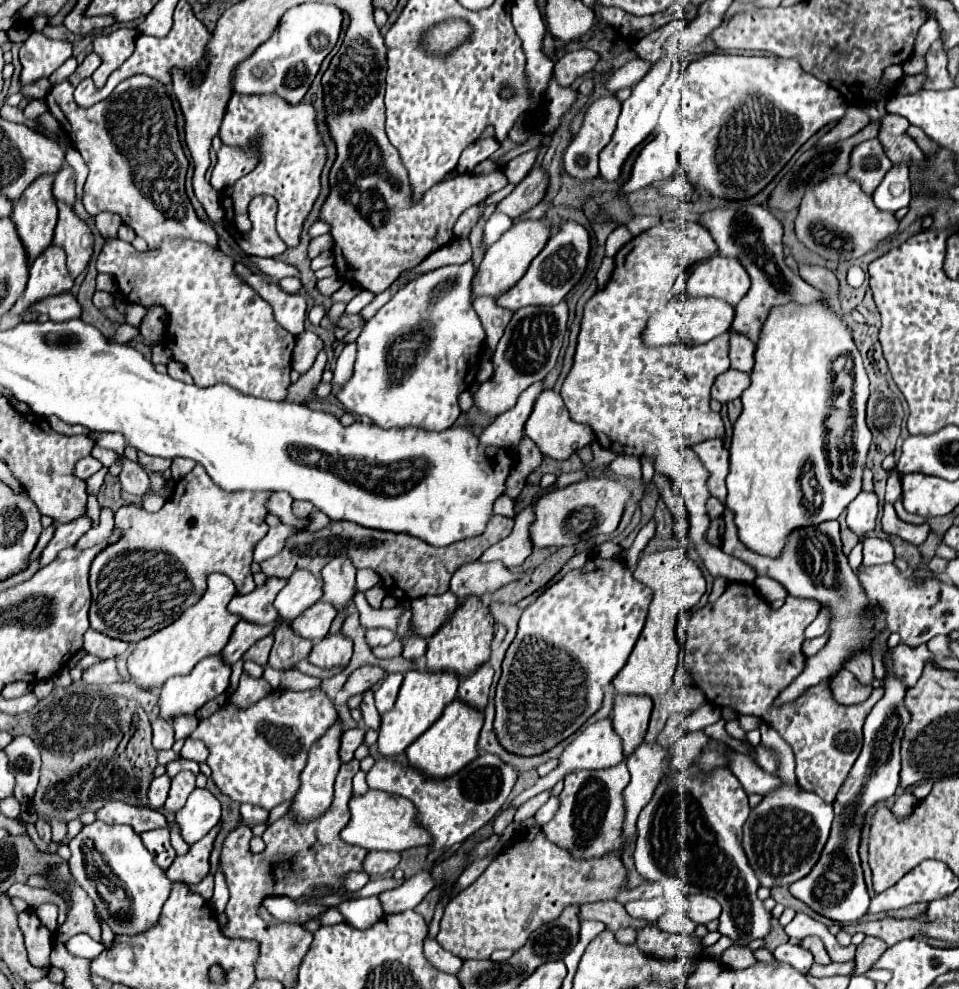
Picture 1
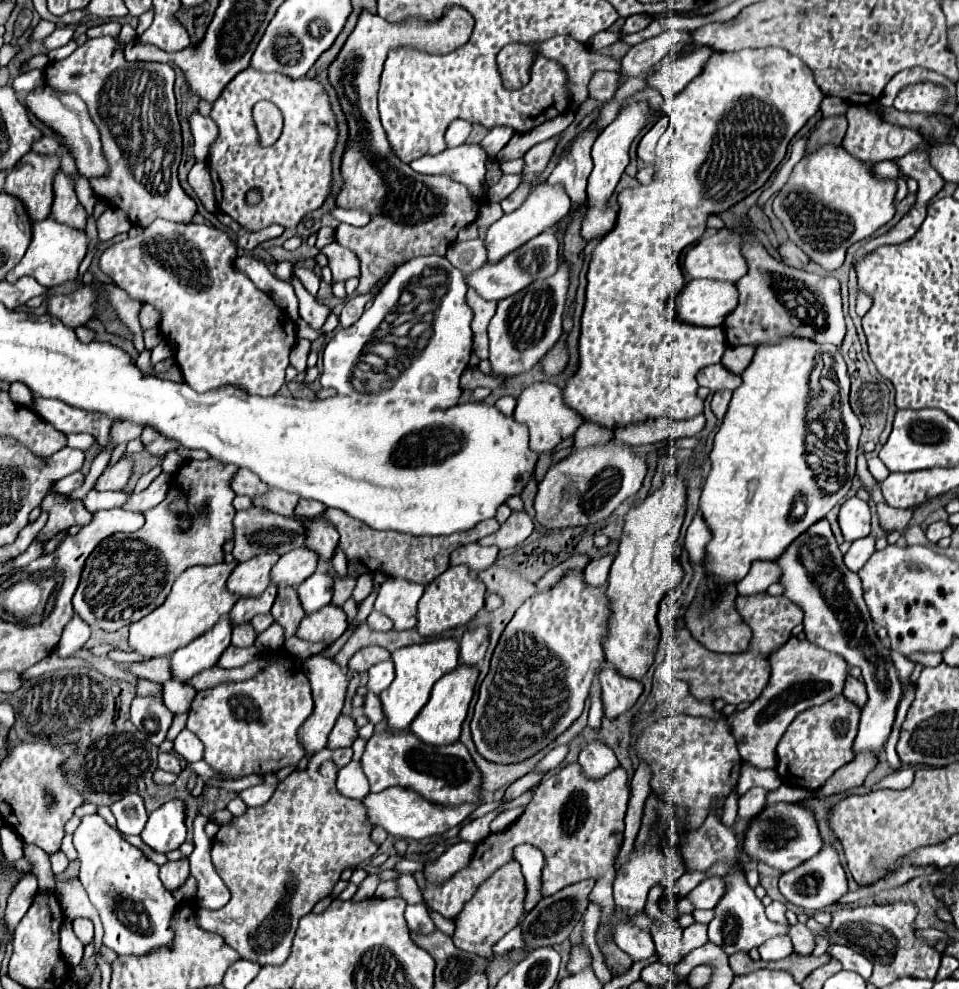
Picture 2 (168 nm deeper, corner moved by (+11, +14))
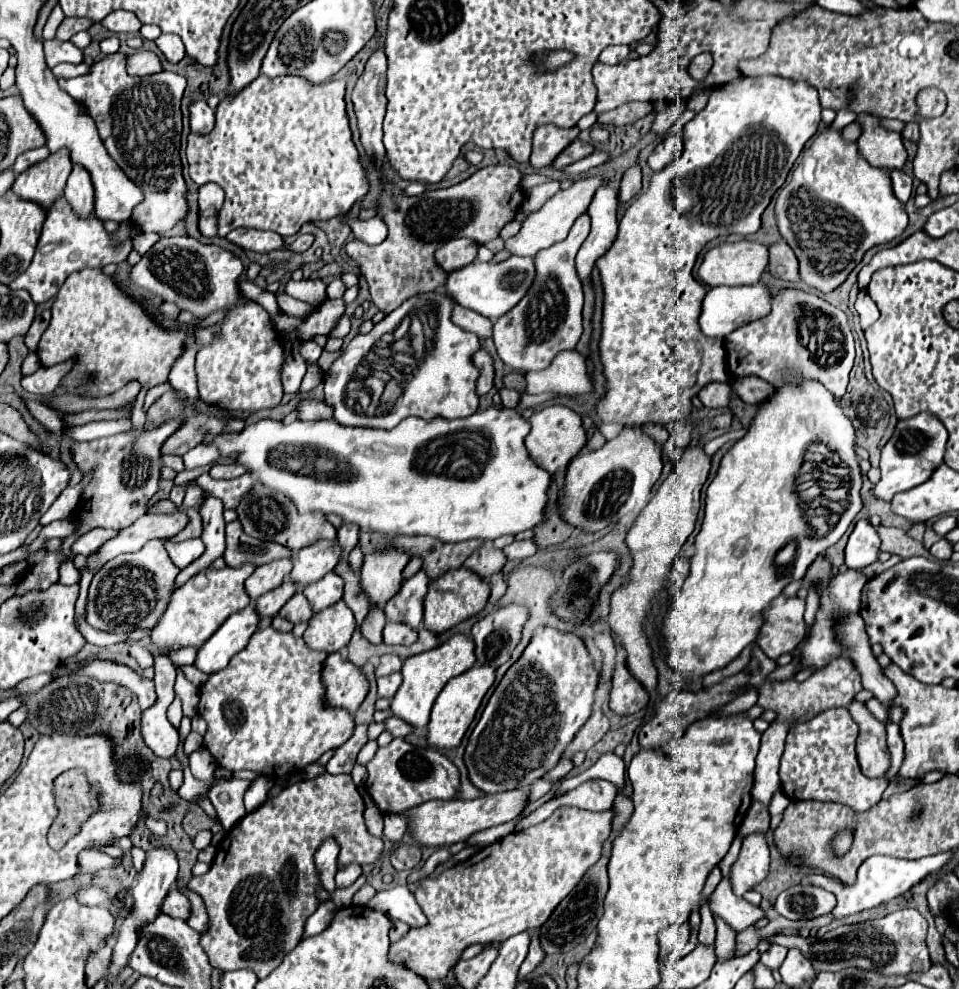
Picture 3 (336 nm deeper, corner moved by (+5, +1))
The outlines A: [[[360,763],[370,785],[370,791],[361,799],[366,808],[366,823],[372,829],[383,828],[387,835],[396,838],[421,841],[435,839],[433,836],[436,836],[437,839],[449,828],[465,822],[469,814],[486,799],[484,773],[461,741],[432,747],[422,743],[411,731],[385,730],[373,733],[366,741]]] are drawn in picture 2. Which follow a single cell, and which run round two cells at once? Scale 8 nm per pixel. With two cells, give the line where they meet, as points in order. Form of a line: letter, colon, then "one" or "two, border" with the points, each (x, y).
A: two, border (370, 791), (400, 785), (412, 789), (438, 806), (479, 803)

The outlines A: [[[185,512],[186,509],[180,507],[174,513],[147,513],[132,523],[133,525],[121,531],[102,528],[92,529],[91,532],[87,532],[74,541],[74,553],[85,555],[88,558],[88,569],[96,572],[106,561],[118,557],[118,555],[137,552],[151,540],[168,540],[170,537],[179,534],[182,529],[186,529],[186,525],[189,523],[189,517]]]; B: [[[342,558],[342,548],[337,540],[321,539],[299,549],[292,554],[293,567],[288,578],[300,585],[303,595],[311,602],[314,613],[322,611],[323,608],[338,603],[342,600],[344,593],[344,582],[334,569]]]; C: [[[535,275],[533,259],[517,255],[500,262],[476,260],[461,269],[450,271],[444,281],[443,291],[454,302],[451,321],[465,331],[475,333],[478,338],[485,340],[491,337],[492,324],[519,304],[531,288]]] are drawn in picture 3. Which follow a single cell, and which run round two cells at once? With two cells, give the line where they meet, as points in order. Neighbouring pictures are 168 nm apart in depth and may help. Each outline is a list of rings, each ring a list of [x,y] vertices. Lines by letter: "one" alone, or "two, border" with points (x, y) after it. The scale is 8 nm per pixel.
A: two, border (118, 531), (95, 554), (88, 558)
B: two, border (333, 570), (329, 570), (320, 578), (309, 582), (301, 589)
C: two, border (454, 304), (456, 303), (483, 314), (492, 323)

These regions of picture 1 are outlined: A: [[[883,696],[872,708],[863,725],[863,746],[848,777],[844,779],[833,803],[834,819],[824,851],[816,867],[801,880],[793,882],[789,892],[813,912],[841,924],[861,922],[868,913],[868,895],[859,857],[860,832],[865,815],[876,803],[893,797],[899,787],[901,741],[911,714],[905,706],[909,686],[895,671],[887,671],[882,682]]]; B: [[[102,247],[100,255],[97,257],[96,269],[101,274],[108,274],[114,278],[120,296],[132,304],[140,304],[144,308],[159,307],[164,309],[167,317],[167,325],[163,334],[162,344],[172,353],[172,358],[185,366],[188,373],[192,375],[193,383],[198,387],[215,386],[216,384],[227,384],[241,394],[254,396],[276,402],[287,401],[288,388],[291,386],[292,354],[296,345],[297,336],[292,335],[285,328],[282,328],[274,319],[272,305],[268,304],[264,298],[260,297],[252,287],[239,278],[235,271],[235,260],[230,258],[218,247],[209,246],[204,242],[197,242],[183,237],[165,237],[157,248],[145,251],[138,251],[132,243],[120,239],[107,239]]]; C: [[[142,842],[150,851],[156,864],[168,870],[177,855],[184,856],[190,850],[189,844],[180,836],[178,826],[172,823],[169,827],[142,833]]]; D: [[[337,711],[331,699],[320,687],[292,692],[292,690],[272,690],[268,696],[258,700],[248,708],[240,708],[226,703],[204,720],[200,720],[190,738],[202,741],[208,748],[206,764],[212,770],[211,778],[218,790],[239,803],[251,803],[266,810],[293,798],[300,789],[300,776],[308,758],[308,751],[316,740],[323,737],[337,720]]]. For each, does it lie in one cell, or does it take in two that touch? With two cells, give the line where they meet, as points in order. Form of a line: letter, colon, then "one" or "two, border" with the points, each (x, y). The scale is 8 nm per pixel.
A: one
B: one
C: two, border (169, 826), (169, 840), (171, 847), (177, 854)
D: one

